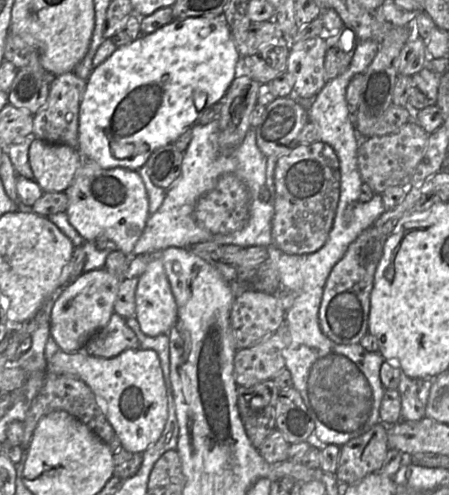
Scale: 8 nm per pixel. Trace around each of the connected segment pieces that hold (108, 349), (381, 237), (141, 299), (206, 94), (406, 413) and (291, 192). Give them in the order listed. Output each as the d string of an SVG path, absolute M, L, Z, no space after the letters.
M114 313L108 324L96 333L82 348L94 357L113 358L127 349L140 348L134 331L126 324L126 319Z
M373 225L368 227L348 246L344 256L332 268L318 311L320 329L331 341L342 345L357 344L367 334L374 274L388 236Z
M157 256L149 258L146 270L138 278L135 303L135 318L149 337L168 334L177 321L176 301L162 260Z
M223 14L216 17L174 18L169 24L164 25L155 32L142 34L128 45L118 47L109 58L94 68L87 79L86 89L79 109L78 151L85 159L96 162L104 169L122 167L131 171L138 171L156 149L167 144L173 144L183 132L190 129L204 109L222 101L237 76L237 63L241 58L236 48L231 28Z
M402 373L397 391L401 397L401 420L418 421L425 417L425 410L432 385L432 379L416 379Z
M322 141L297 144L288 154L277 158L274 170L275 202L271 224L272 244L286 254L302 255L319 250L332 228L340 194L340 170L333 148Z

